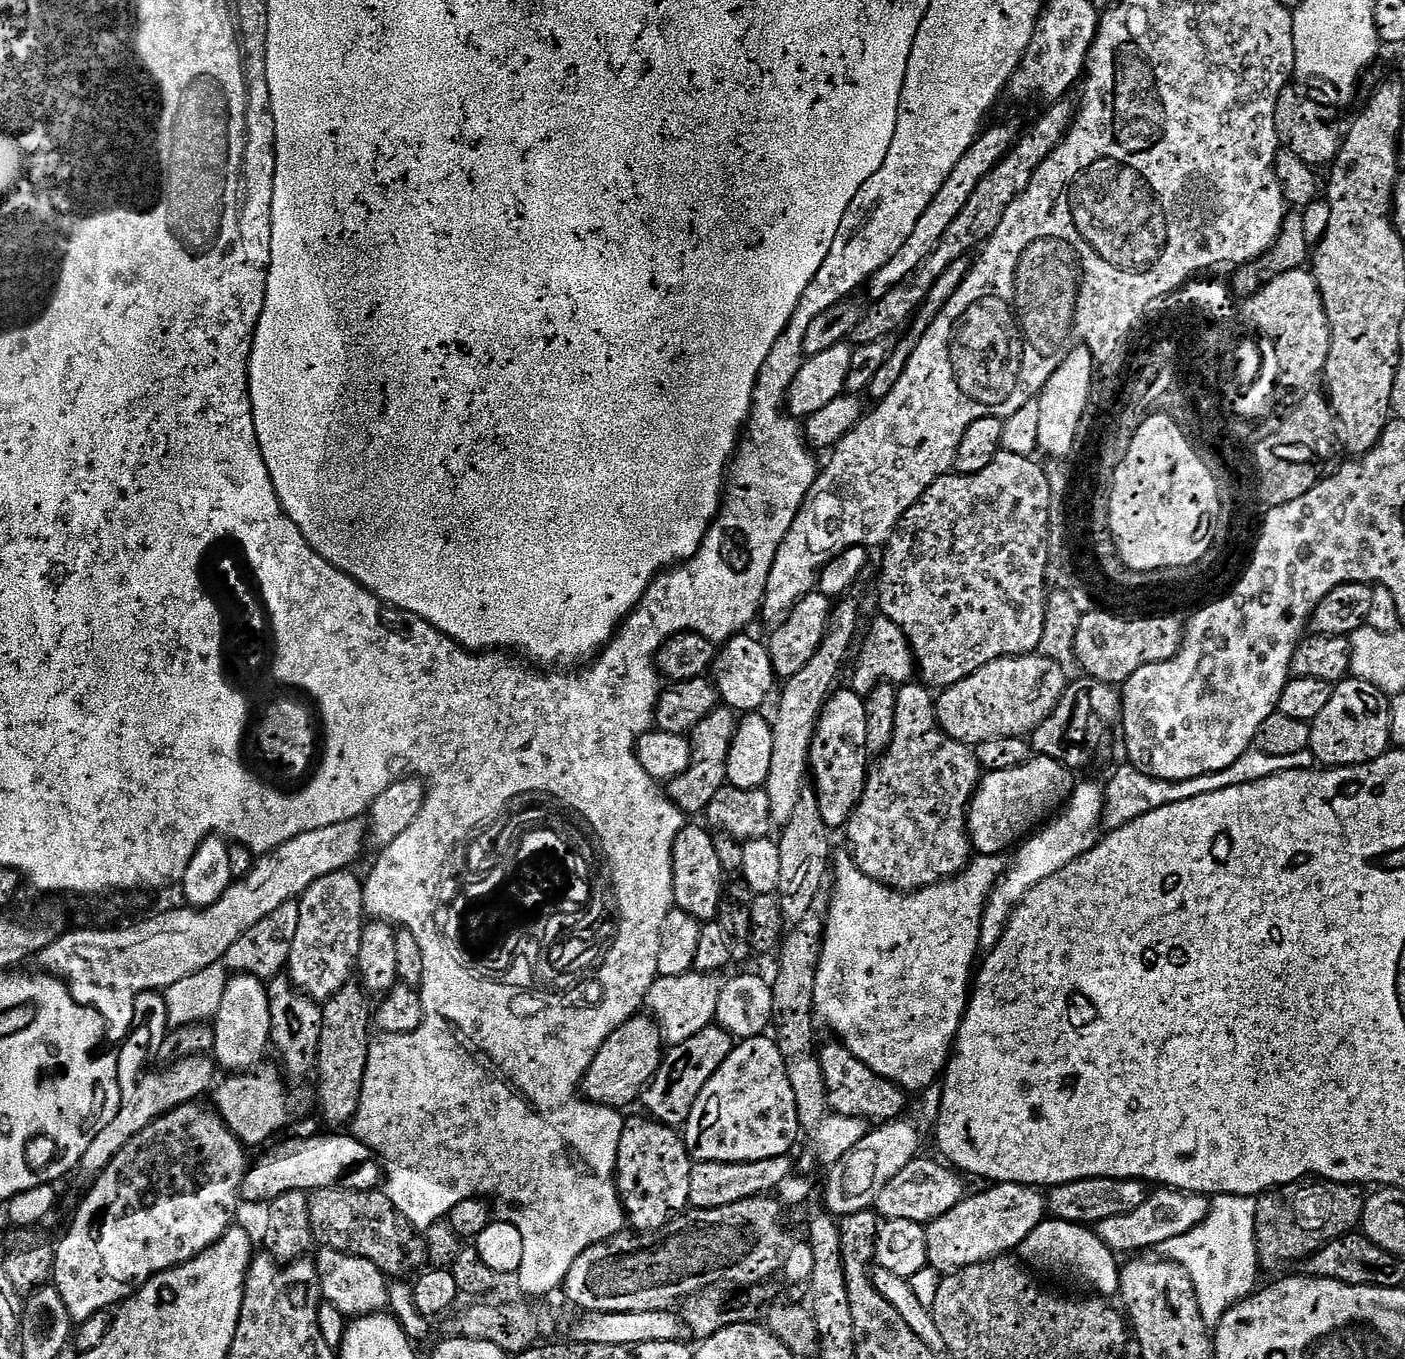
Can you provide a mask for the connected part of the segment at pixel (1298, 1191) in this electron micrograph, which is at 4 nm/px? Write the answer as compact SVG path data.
M1317 1179L1315 1182L1297 1182L1285 1184L1283 1188L1274 1188L1265 1192L1257 1202L1256 1244L1259 1263L1266 1269L1276 1268L1279 1264L1288 1264L1291 1260L1303 1262L1313 1256L1319 1248L1349 1235L1352 1228L1364 1218L1365 1193L1355 1184L1332 1184L1329 1180Z

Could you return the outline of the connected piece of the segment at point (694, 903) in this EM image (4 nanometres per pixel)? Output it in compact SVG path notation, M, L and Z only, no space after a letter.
M696 822L685 823L684 828L674 838L672 847L672 902L690 918L701 922L715 921L720 899L726 895L722 866L718 864L714 850L713 833L707 827L699 828Z

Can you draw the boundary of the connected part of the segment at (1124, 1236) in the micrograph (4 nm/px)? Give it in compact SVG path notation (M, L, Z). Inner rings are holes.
M1161 1187L1153 1191L1130 1214L1118 1214L1118 1218L1106 1218L1095 1225L1094 1231L1101 1242L1117 1254L1144 1254L1147 1248L1159 1249L1172 1238L1181 1237L1193 1230L1210 1214L1211 1199L1199 1196L1197 1192L1177 1192L1171 1188Z

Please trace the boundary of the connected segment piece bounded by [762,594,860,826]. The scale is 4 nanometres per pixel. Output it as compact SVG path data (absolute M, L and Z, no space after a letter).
M845 594L831 605L828 613L828 628L824 632L822 642L816 653L798 674L787 677L783 681L780 692L780 705L776 708L776 720L771 721L773 732L773 753L770 759L768 780L763 784L763 791L768 794L768 815L776 826L786 825L790 814L794 811L800 795L806 791L804 776L809 775L810 765L808 751L812 748L812 738L816 733L816 723L820 721L820 711L837 687L836 678L840 674L840 666L848 654L852 638L856 634L856 622L860 616L860 604Z

